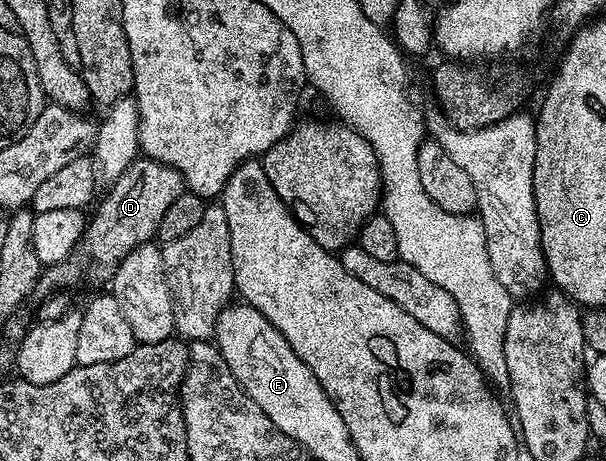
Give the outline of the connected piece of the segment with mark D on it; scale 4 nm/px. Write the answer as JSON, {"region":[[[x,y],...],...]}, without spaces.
{"region":[[[147,158],[133,160],[109,188],[112,189],[105,194],[100,209],[87,221],[82,244],[85,254],[92,259],[93,270],[104,277],[119,266],[132,248],[149,243],[159,233],[166,210],[186,190],[178,170]]]}

